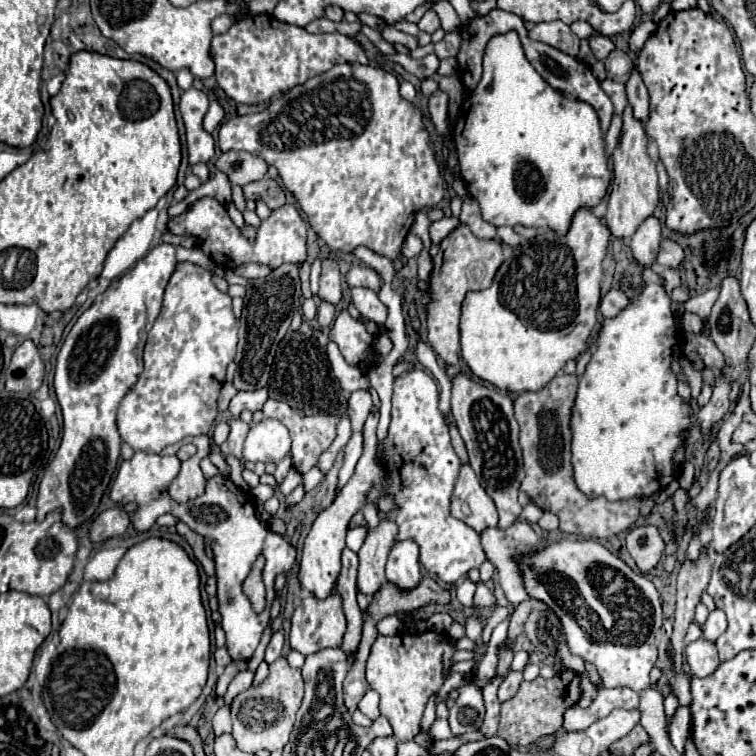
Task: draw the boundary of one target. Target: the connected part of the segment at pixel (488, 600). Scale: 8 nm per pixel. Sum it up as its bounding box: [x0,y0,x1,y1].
[473,583,495,607]

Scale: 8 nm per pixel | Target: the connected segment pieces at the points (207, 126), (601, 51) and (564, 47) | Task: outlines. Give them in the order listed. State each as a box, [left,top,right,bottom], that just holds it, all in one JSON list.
[[203,99,223,133],[589,35,615,61],[529,21,581,57]]

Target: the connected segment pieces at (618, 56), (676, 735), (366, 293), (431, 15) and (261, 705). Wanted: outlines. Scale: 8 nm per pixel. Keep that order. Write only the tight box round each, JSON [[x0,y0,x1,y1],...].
[[605,51,633,83],[669,707,691,753],[351,287,387,325],[417,9,439,31],[231,657,303,753]]

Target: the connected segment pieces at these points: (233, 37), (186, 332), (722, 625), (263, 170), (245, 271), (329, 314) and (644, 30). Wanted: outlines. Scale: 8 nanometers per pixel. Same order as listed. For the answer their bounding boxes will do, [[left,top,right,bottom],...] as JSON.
[[211,15,369,105],[117,263,237,453],[703,609,727,641],[217,151,267,185],[234,263,272,279],[317,301,335,329],[629,21,655,53]]

